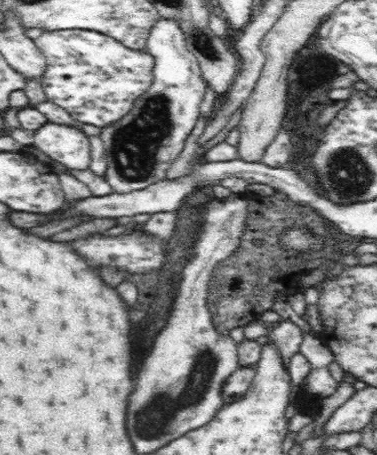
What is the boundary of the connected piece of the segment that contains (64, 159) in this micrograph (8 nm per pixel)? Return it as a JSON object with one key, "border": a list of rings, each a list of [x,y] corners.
{"border":[[[47,121],[34,131],[34,145],[67,169],[83,171],[90,167],[89,138],[82,128]]]}

